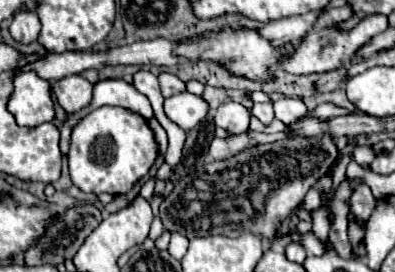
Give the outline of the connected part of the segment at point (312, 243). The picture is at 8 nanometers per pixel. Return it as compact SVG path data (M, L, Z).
M291 233L291 237L293 237L293 241L295 243L301 243L303 247L305 247L305 251L307 253L311 253L311 255L317 255L317 253L321 253L321 241L317 241L317 237L313 237L313 233L307 233L307 235L299 235L299 233Z

